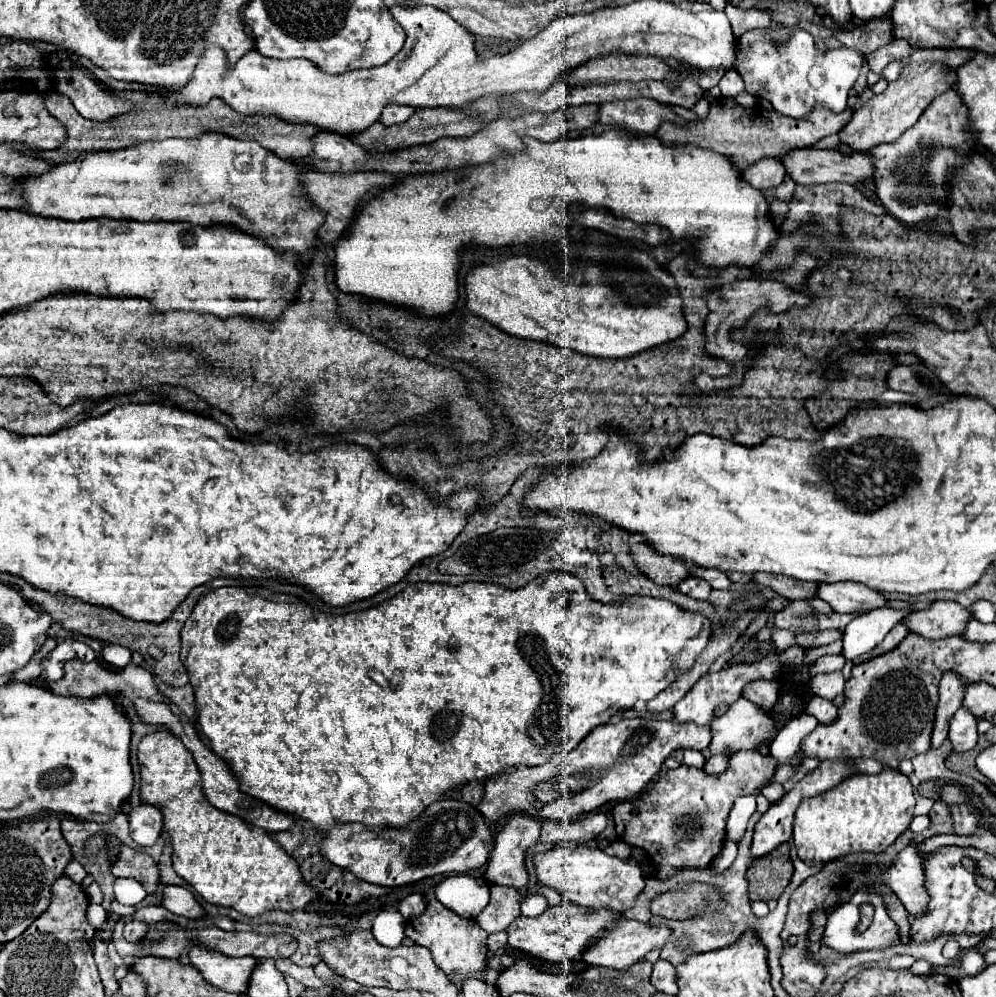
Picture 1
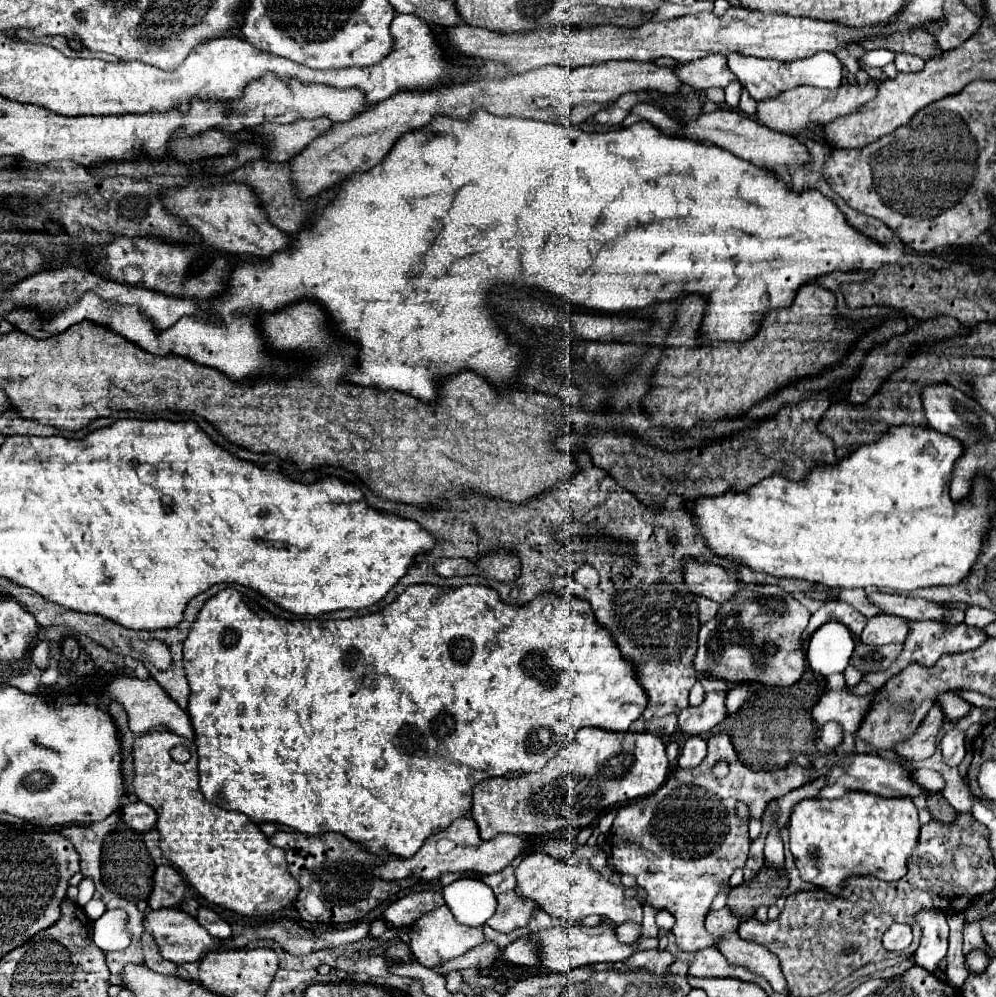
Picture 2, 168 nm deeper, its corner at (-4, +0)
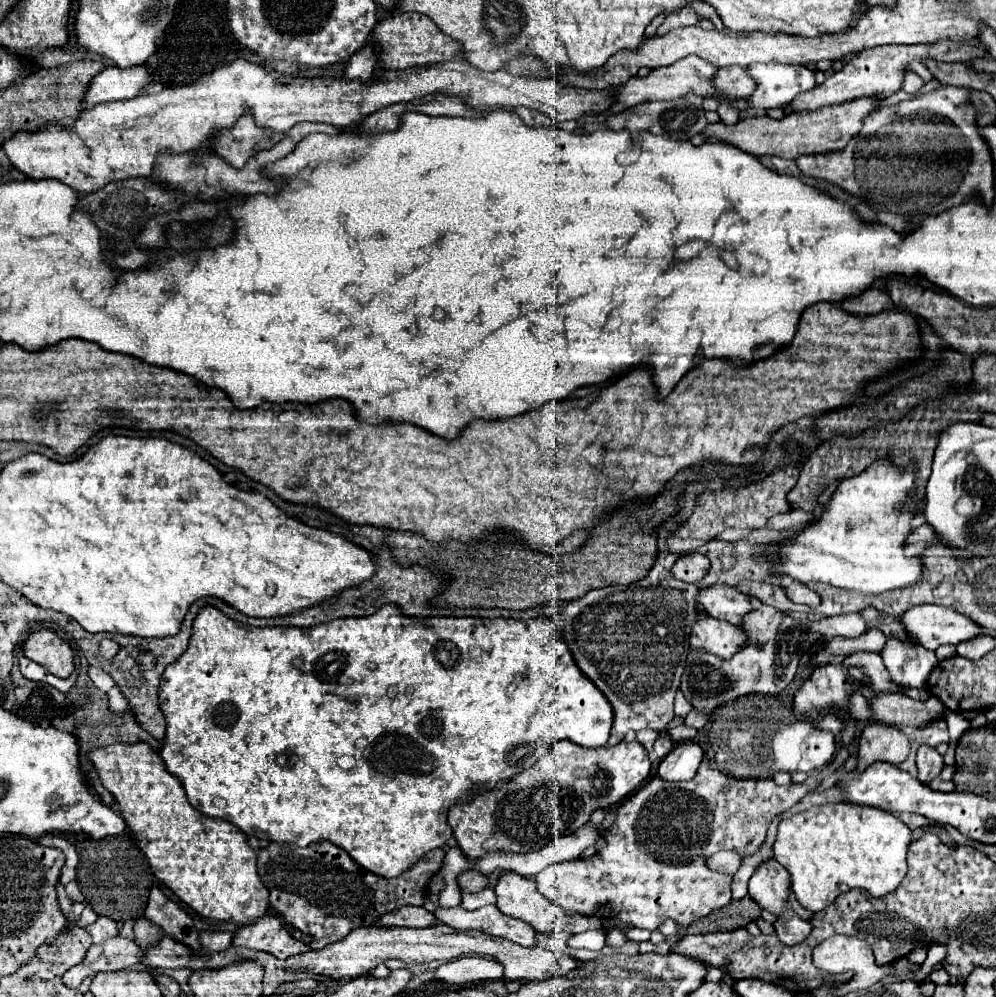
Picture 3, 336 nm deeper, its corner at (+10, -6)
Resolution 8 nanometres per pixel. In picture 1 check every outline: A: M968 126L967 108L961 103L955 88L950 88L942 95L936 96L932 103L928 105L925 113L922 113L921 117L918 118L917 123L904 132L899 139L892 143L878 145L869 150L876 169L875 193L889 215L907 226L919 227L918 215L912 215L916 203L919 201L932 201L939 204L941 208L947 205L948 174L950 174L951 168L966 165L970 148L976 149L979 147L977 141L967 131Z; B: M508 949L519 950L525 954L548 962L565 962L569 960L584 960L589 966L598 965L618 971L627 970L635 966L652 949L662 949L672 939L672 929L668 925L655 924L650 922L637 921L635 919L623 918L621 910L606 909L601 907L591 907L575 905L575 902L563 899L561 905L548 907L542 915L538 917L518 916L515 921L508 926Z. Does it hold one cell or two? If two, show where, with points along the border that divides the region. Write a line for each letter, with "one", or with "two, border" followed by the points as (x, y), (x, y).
A: one
B: two, border (622, 917), (602, 938), (582, 958)

